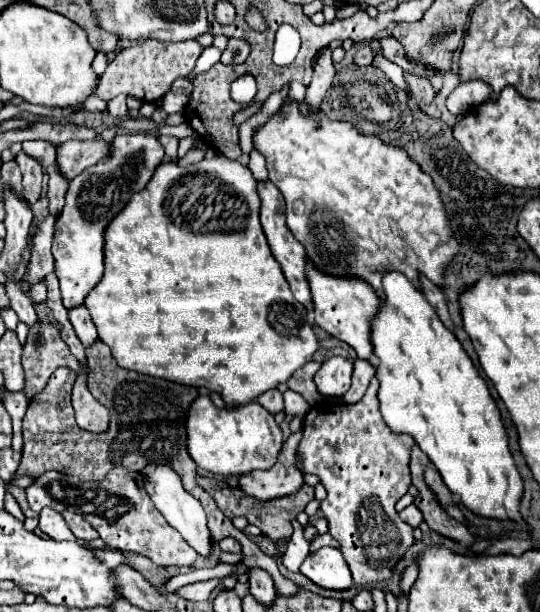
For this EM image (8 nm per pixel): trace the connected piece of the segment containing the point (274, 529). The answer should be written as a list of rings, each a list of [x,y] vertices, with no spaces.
[[[197,477],[197,485],[203,487],[217,503],[217,507],[227,515],[227,517],[245,517],[251,525],[259,527],[263,535],[267,535],[271,541],[277,541],[281,537],[291,537],[293,533],[293,527],[291,527],[291,519],[297,517],[297,513],[301,513],[305,509],[305,505],[309,501],[315,499],[313,495],[313,487],[309,485],[303,485],[299,489],[299,493],[295,495],[289,495],[289,497],[281,497],[281,499],[271,499],[271,501],[261,501],[261,499],[255,499],[251,495],[245,495],[239,487],[229,487],[227,483],[223,481],[217,481],[217,479],[211,479],[211,477]]]

